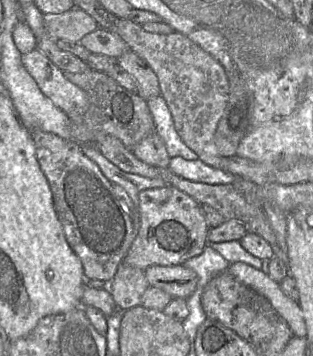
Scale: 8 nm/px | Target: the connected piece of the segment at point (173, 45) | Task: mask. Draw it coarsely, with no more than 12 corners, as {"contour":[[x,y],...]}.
{"contour":[[117,16],[108,31],[153,69],[182,141],[221,169],[220,62],[180,32]]}

